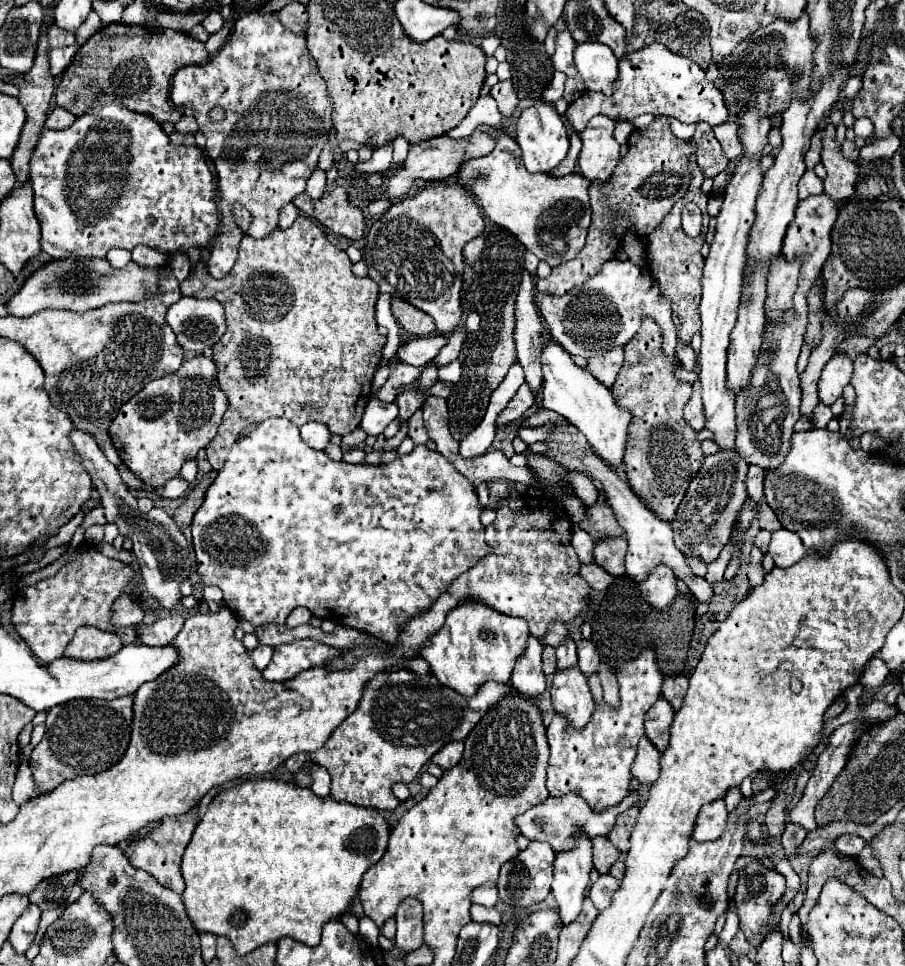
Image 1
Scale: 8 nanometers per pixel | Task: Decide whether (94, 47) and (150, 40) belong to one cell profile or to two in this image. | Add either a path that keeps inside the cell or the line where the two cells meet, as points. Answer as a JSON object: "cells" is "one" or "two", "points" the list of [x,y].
{"cells":"one","points":[[117,42]]}

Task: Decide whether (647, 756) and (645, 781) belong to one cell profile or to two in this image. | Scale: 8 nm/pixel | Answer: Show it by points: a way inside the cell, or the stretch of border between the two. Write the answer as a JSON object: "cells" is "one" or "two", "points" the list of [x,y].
{"cells":"one","points":[[645,769]]}

